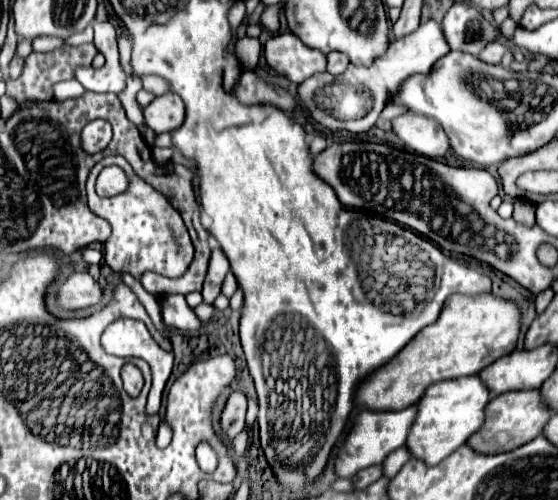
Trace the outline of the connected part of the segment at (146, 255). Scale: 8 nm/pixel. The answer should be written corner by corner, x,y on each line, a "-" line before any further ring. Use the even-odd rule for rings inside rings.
104,157
102,161
98,161
88,175
86,191
89,208
96,215
106,217
112,225
112,235
106,241
108,265
112,269
132,269
136,271
136,281
140,281
142,273
146,271
154,271
172,279
178,279
188,271
194,259
194,247
180,213
168,203
168,199
160,191
156,191
142,177
138,177
124,157
-
108,165
122,167
130,179
130,187
126,193
116,197
98,197
95,191
96,177

